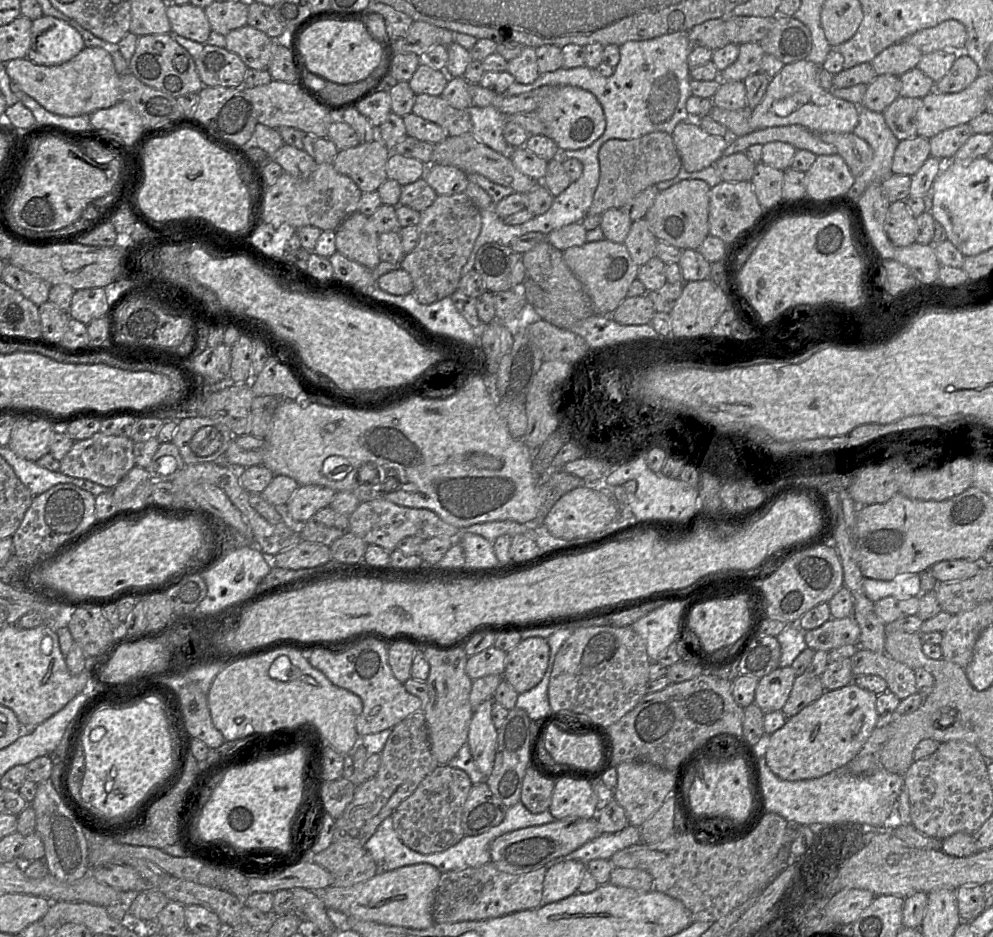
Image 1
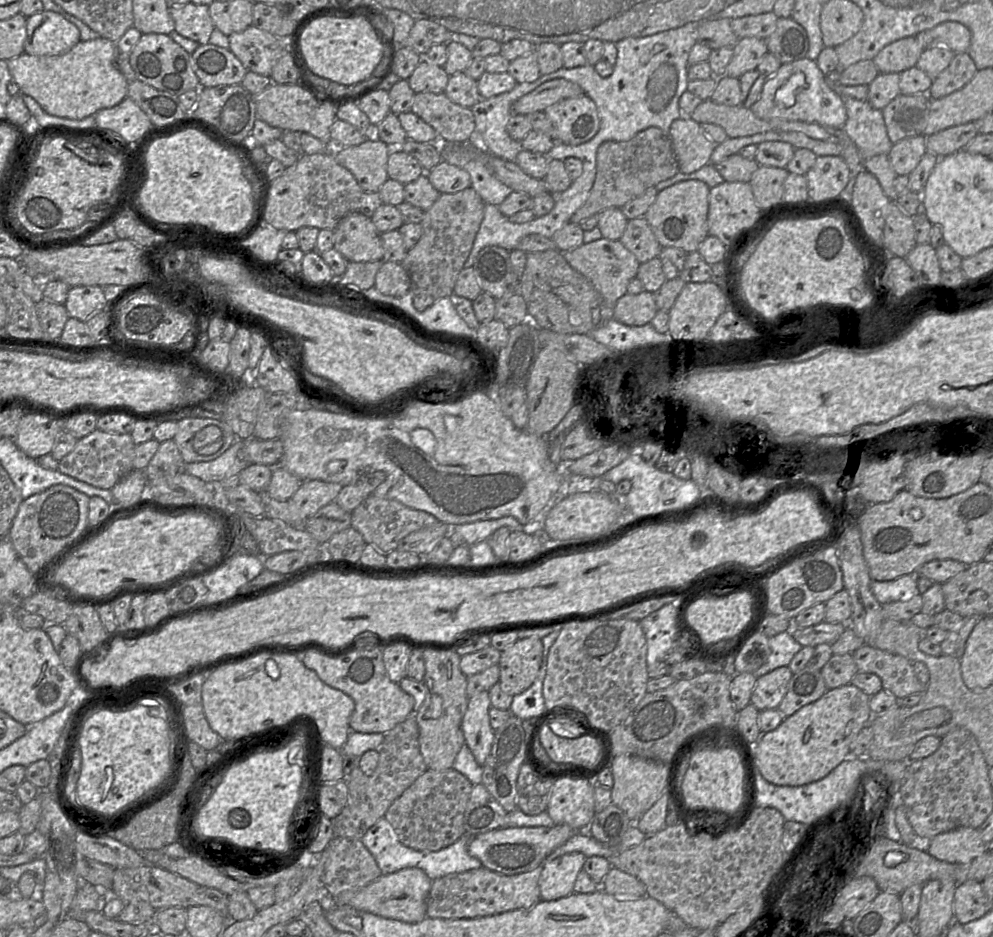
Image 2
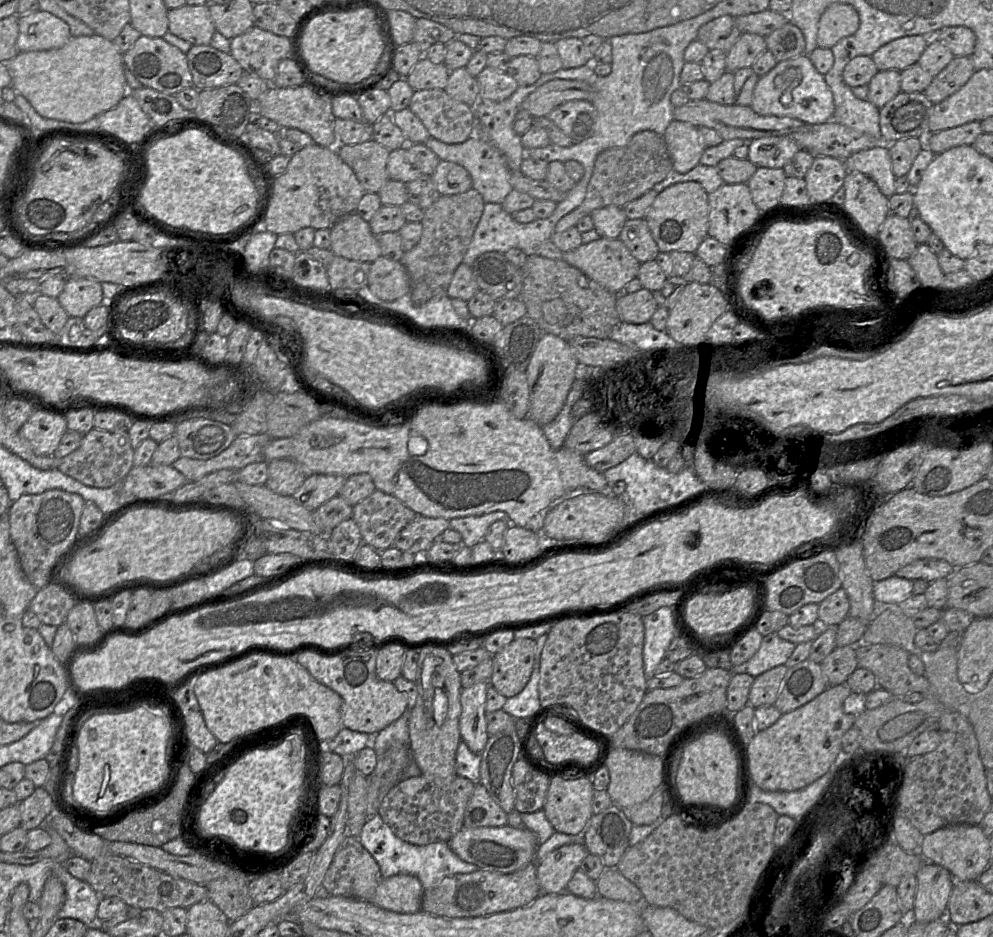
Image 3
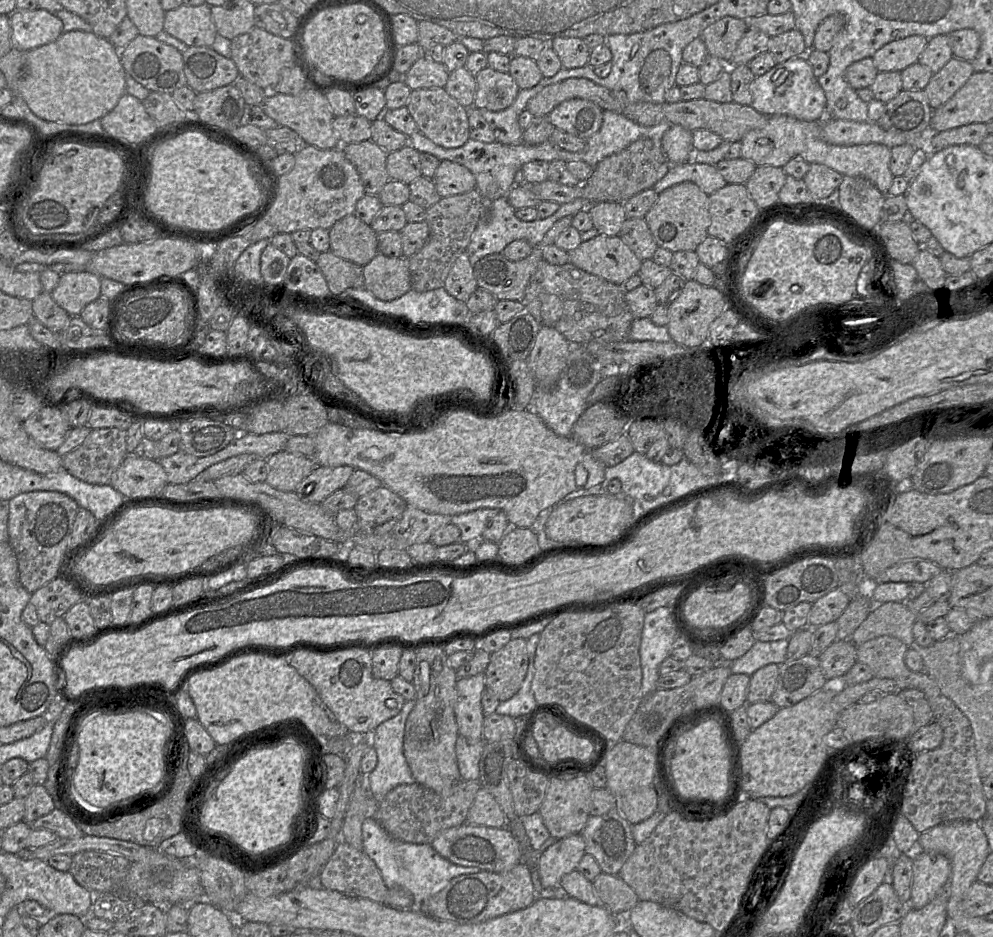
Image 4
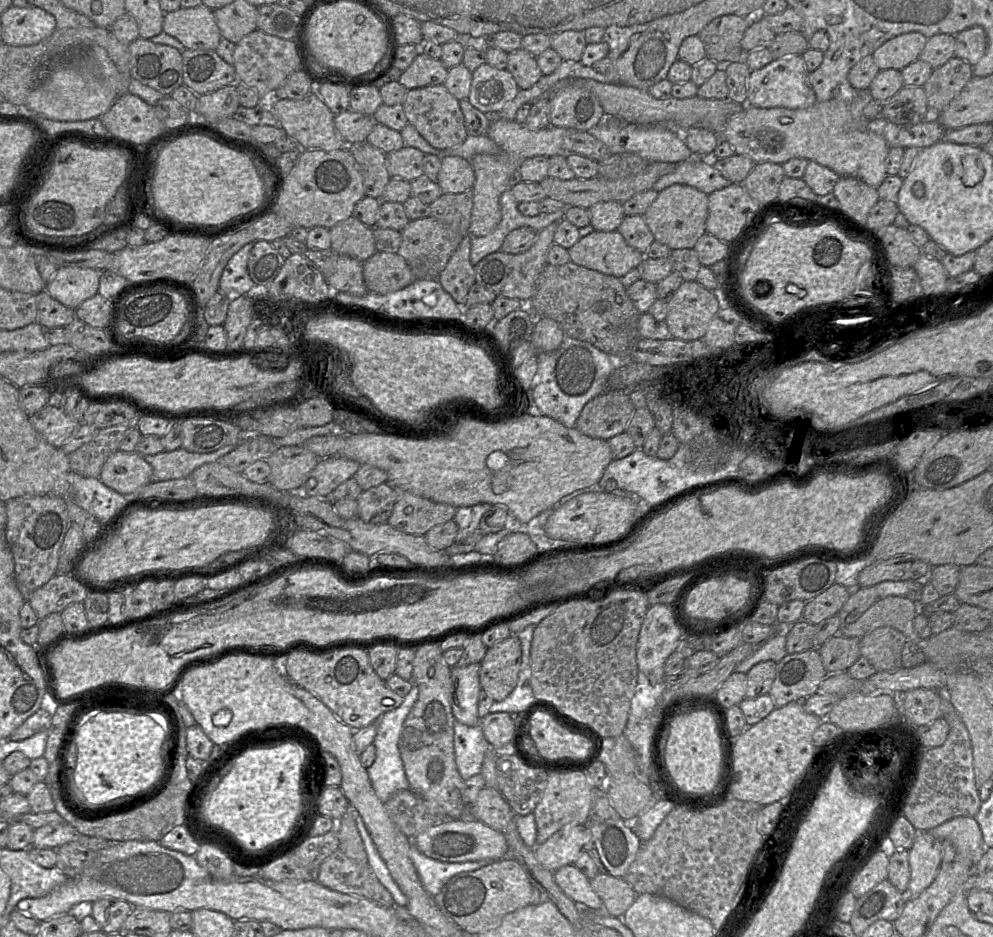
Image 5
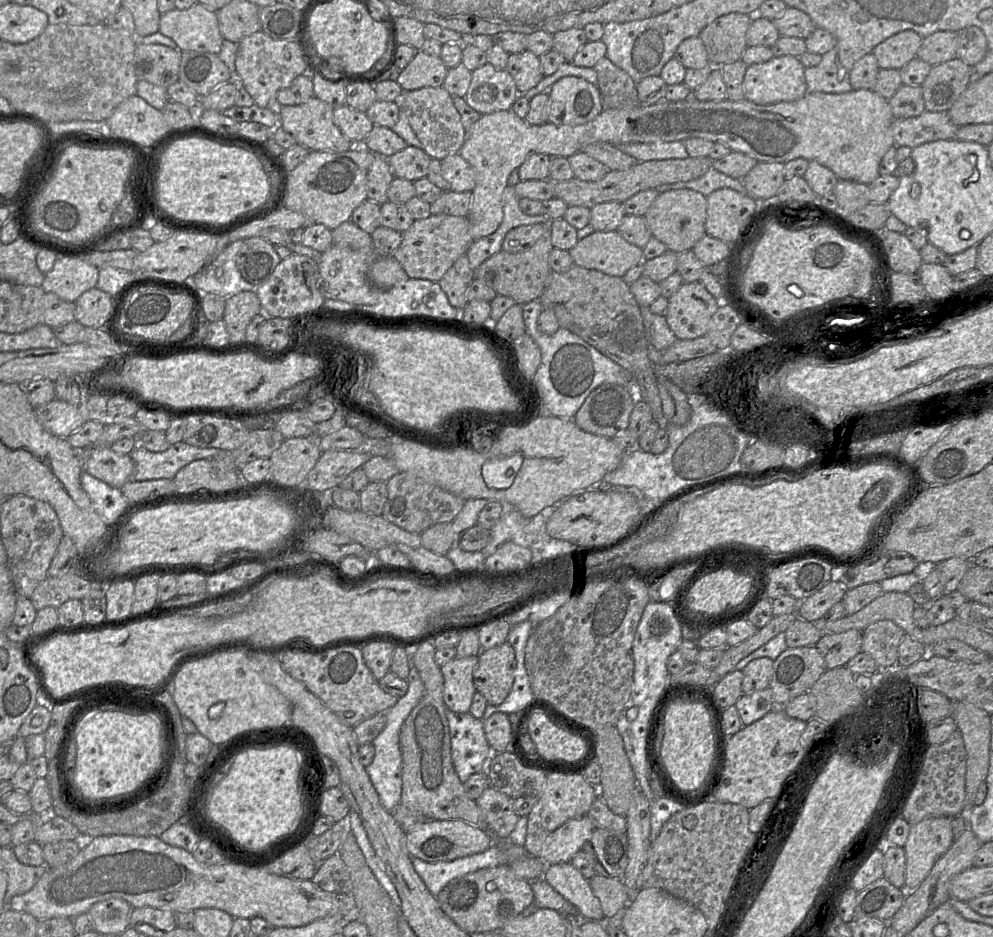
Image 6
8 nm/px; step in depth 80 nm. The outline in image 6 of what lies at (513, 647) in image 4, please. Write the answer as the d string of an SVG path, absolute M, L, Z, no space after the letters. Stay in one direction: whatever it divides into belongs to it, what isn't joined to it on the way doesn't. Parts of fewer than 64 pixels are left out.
M508 642L482 650L473 672L476 692L483 695L489 705L502 704L512 689L515 669L515 652Z

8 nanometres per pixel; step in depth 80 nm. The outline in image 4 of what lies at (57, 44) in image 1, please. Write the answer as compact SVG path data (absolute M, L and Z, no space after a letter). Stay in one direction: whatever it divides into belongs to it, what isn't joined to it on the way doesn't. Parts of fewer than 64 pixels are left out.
M17 9L9 19L12 49L22 52L52 43L63 33L62 21L43 9Z

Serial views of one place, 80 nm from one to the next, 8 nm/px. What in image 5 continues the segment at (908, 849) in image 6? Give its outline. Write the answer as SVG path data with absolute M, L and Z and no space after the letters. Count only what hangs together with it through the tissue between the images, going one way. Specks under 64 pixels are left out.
M920 831L908 850L910 881L906 902L917 898L935 880L942 864L956 859L956 850L947 840L940 840L928 831Z

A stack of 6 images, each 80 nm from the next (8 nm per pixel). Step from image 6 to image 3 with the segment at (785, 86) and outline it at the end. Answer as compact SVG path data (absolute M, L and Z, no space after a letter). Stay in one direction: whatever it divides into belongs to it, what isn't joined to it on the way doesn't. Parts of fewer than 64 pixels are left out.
M806 54L778 62L772 70L760 77L750 107L761 115L789 117L807 125L830 121L834 114L831 90Z

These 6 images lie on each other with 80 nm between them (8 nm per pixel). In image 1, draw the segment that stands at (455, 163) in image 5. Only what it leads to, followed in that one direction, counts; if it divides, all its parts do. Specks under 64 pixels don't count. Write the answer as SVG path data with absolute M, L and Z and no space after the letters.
M440 164L429 165L424 179L438 196L464 193L469 183L460 169Z

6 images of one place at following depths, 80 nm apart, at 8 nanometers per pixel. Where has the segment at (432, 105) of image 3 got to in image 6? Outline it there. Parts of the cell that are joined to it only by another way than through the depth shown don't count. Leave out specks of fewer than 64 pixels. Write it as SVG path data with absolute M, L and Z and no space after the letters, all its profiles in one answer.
M443 86L405 91L399 102L422 149L431 159L443 160L449 155L459 154L466 130L454 105L453 96Z

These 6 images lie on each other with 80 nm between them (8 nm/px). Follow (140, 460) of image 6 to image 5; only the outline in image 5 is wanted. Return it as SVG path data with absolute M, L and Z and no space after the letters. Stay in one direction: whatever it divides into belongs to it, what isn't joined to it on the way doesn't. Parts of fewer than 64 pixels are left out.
M227 445L210 453L189 452L182 447L156 455L142 455L152 467L152 482L189 477L198 467L216 462L233 451L237 445Z

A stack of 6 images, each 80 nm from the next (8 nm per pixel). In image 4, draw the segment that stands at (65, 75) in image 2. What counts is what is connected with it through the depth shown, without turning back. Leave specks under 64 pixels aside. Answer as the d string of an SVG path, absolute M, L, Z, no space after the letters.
M63 32L54 42L25 53L25 67L16 84L15 96L21 97L40 119L67 125L83 125L100 120L115 108L120 98L127 94L125 80L120 51L109 39L92 32Z

